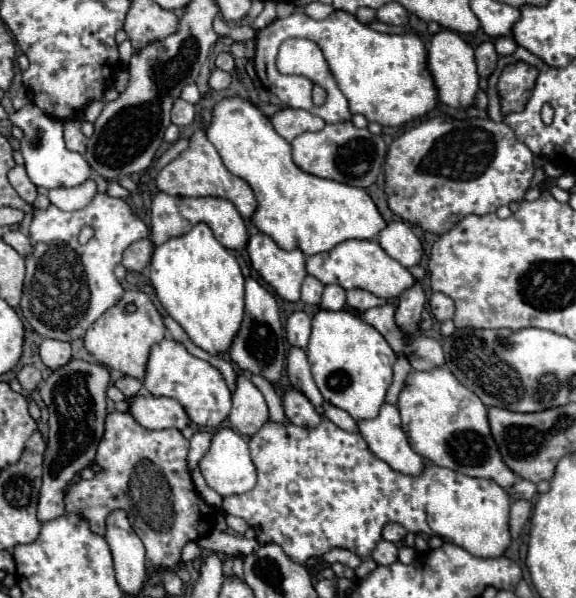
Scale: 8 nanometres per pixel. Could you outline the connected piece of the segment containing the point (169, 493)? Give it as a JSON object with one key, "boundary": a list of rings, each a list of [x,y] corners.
{"boundary":[[[109,413],[105,421],[105,435],[97,449],[97,463],[103,467],[91,481],[77,481],[65,493],[67,511],[77,511],[91,523],[91,531],[105,535],[105,519],[113,509],[125,509],[129,521],[133,523],[135,533],[141,537],[145,551],[147,551],[147,567],[149,569],[171,569],[181,561],[181,549],[185,543],[195,541],[209,533],[213,525],[213,507],[211,513],[203,513],[201,505],[205,501],[195,493],[195,485],[189,477],[187,469],[187,453],[189,453],[189,439],[181,435],[179,429],[161,429],[161,431],[147,431],[141,427],[131,413]]]}

